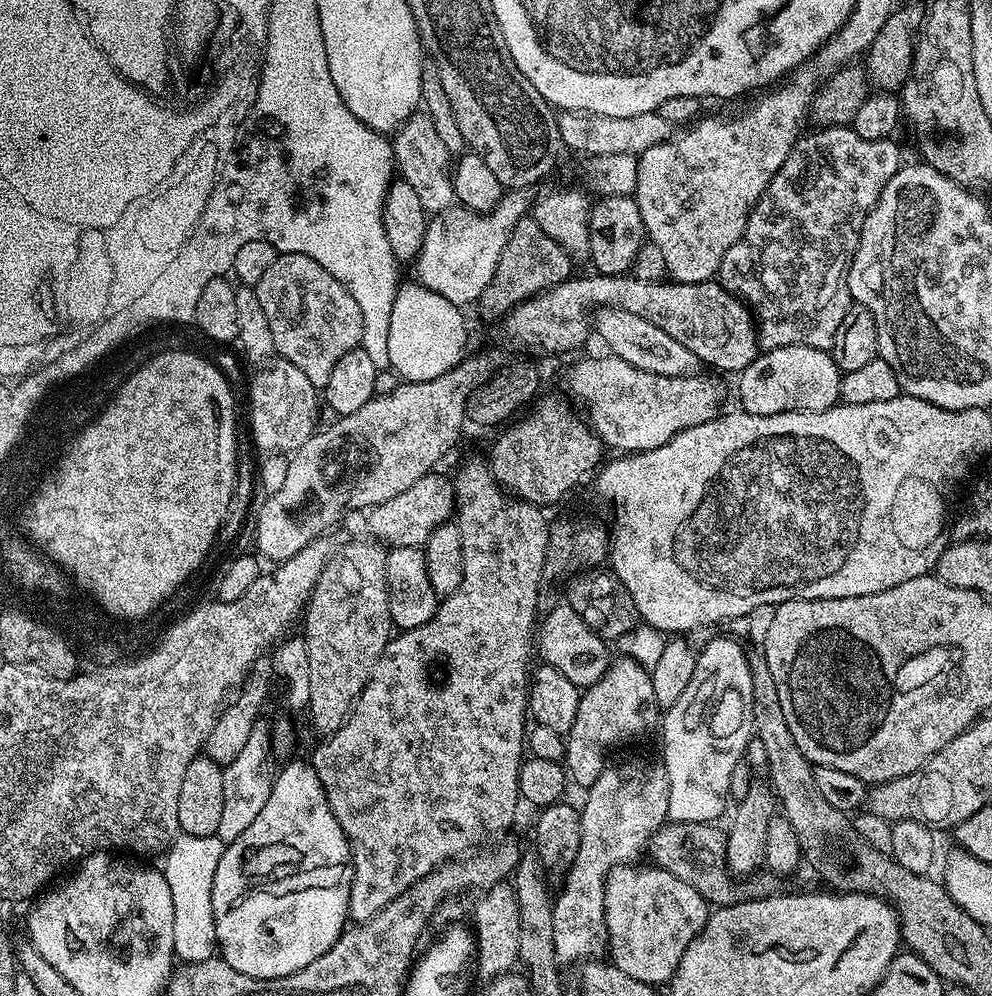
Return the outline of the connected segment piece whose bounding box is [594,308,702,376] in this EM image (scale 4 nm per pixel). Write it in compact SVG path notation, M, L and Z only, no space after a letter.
M597 308L594 312L594 332L604 339L609 353L622 362L630 362L638 370L646 370L652 374L663 376L695 376L701 371L700 359L682 342L670 338L666 330L654 326L654 322L646 322L646 318L638 318L638 314L630 314L621 308Z

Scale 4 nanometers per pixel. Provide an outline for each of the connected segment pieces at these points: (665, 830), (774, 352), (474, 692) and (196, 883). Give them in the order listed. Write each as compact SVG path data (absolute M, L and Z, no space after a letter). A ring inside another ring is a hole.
M666 822L652 836L650 845L651 863L658 868L665 868L674 878L682 878L682 882L694 886L698 894L712 906L738 904L741 900L761 900L767 896L777 895L777 877L768 870L753 874L734 882L728 871L726 862L725 833L716 829L715 823L710 824L677 824Z
M810 346L769 348L761 351L756 360L739 373L739 407L759 416L830 410L840 400L841 375L831 351L823 352Z
M472 456L454 475L454 522L458 526L458 530L462 530L462 586L458 586L458 590L454 590L454 594L443 597L437 603L434 618L430 618L430 622L426 622L421 628L406 628L397 631L392 639L388 641L386 650L382 650L382 654L378 658L378 662L374 662L374 670L370 674L370 678L366 682L364 689L360 691L360 697L356 703L352 705L352 711L348 713L348 718L338 731L325 735L324 740L310 755L310 763L314 771L318 774L318 782L322 782L322 790L328 799L330 810L334 810L334 818L338 818L338 826L342 826L342 830L348 839L348 845L352 851L352 880L351 892L348 899L349 917L356 922L363 922L373 916L376 912L380 912L389 905L390 902L404 893L416 881L420 881L426 874L435 871L441 864L446 864L450 860L463 857L465 854L471 853L473 850L479 849L483 840L491 838L495 832L504 832L516 820L516 807L522 804L520 794L520 766L526 756L526 723L524 724L524 716L529 715L528 710L528 690L530 687L530 667L528 668L528 659L534 656L534 629L538 624L538 616L536 620L536 603L540 600L540 588L542 588L543 578L543 560L546 558L548 534L550 529L550 521L544 517L545 509L539 504L531 504L529 500L518 500L515 496L507 493L501 488L499 482L494 478L491 463L487 459L484 460L480 456ZM435 660L441 660L444 663L444 681L441 684L435 684L432 676L428 671L432 668Z
M180 834L168 845L164 858L162 871L167 885L170 886L171 901L174 906L174 957L184 964L211 960L218 952L212 891L214 878L226 860L226 845L216 835Z

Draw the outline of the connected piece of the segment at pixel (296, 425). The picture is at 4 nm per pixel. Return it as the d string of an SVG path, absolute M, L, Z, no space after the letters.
M277 359L268 367L253 378L252 389L248 392L248 400L252 403L252 440L261 448L261 453L291 454L317 431L318 390L310 378L306 378L306 374L288 360Z

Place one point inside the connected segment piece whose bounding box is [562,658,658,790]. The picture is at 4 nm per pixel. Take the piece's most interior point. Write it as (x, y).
(620, 706)

